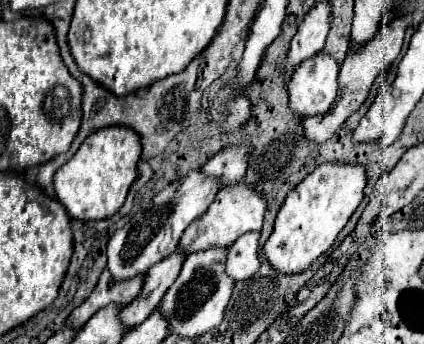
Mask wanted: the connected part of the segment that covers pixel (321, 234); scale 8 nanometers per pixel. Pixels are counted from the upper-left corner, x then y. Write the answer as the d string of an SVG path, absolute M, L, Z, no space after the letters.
M322 164L310 172L284 200L270 238L262 248L262 258L280 274L300 274L308 270L336 240L350 216L362 202L366 172L362 166Z

